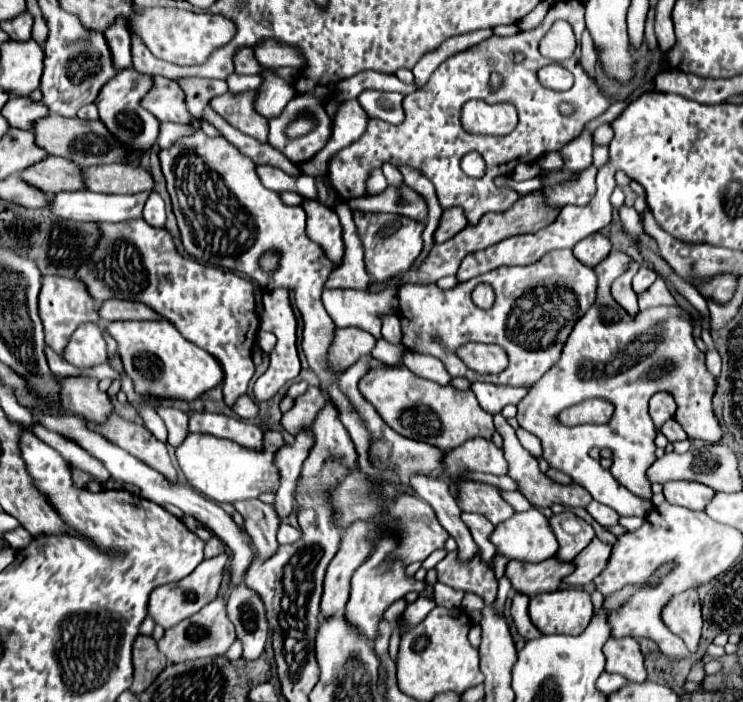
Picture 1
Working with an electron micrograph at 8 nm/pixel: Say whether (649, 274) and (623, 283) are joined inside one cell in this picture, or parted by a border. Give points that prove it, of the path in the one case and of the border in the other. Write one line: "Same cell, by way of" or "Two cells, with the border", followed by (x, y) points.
Two cells, with the border (638, 295), (636, 294), (636, 292), (634, 292), (632, 280), (634, 279), (634, 276), (638, 273), (638, 270), (641, 267)

